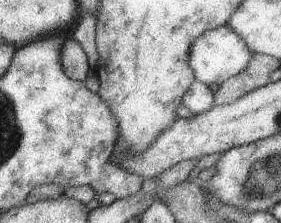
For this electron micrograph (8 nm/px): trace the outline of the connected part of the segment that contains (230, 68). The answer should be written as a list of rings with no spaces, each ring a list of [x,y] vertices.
[[[221,25],[213,30],[204,32],[192,42],[188,64],[190,64],[192,72],[194,72],[196,81],[208,86],[212,84],[219,85],[228,78],[233,78],[240,74],[248,66],[252,56],[253,54],[248,50],[248,46],[244,44],[244,40],[234,30],[230,30],[227,25]]]

